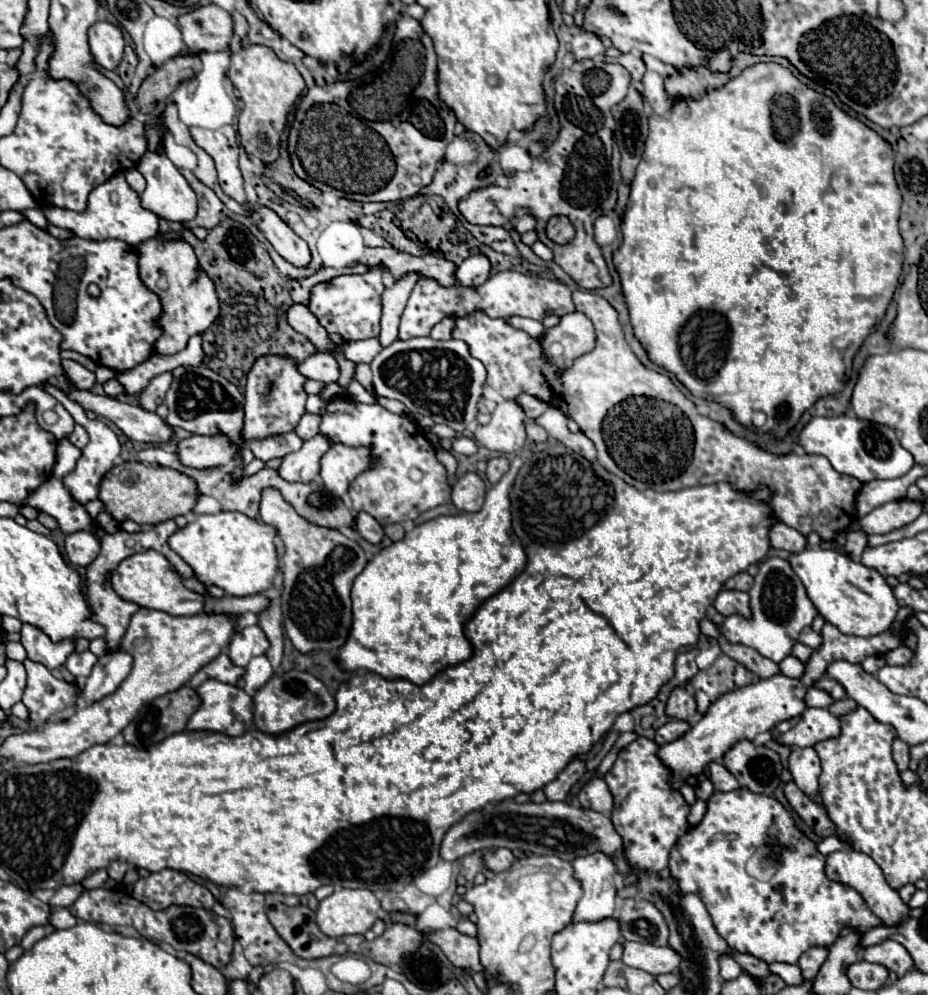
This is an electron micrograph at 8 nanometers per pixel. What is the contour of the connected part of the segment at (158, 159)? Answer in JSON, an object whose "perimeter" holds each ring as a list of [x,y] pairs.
{"perimeter":[[[146,152],[136,168],[148,182],[146,190],[140,194],[146,210],[158,214],[160,218],[174,218],[176,222],[190,222],[196,216],[196,194],[164,152]]]}

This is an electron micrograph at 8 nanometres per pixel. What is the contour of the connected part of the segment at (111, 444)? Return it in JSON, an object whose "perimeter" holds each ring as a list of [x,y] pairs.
{"perimeter":[[[44,384],[44,388],[46,388],[56,400],[60,400],[60,402],[64,404],[64,408],[72,414],[72,418],[74,418],[78,424],[82,424],[84,430],[86,430],[88,436],[90,436],[90,442],[88,442],[88,446],[82,450],[82,456],[80,456],[76,468],[62,478],[62,482],[64,482],[64,486],[68,488],[70,496],[72,496],[76,502],[82,502],[82,506],[86,506],[90,500],[96,500],[96,496],[98,496],[98,484],[100,484],[102,476],[114,466],[114,460],[116,460],[118,454],[120,454],[118,436],[116,436],[102,420],[88,420],[84,408],[78,406],[76,402],[72,402],[72,400],[70,400],[64,392],[60,392],[58,388],[54,388],[54,386],[50,386],[50,384]]]}

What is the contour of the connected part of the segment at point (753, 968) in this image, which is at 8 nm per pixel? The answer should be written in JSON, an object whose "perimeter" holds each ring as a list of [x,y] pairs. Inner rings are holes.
{"perimeter":[[[730,950],[730,956],[744,968],[744,972],[748,972],[748,974],[752,974],[752,976],[766,978],[766,976],[770,974],[768,964],[762,962],[760,958],[754,958],[752,954],[738,954],[736,950]]]}

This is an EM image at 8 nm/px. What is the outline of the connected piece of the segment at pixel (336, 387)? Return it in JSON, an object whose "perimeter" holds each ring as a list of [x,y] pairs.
{"perimeter":[[[330,382],[330,384],[326,384],[326,386],[322,388],[322,392],[320,392],[320,398],[322,398],[324,402],[330,402],[330,400],[338,398],[340,394],[348,394],[348,390],[346,390],[344,386],[340,386],[338,382]]]}

